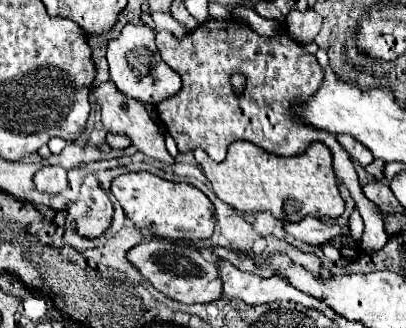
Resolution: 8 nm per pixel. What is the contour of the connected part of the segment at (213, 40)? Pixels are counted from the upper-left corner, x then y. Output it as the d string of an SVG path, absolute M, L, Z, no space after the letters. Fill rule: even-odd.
M211 18L183 38L175 38L171 32L157 32L157 48L165 64L169 64L183 82L183 88L175 96L157 106L157 114L175 138L179 152L203 148L211 160L221 162L227 156L229 144L235 140L253 142L275 156L303 154L311 142L323 142L333 154L337 180L349 190L365 222L361 250L377 252L387 242L381 212L361 192L353 162L335 136L329 132L317 132L291 116L291 102L307 100L323 82L321 66L299 42L287 32L275 38L265 38L237 20ZM235 70L241 70L247 76L247 88L241 98L235 98L231 90L231 74Z

